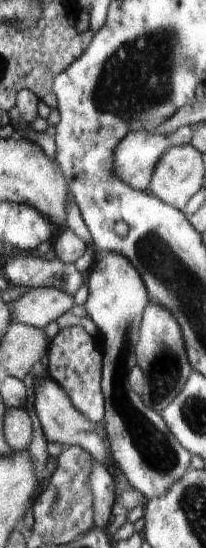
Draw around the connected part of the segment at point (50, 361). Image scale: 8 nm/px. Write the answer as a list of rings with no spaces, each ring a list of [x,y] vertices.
[[[82,326],[64,328],[51,340],[46,364],[48,373],[63,385],[80,412],[86,414],[92,421],[105,423],[108,413],[102,387],[105,357],[95,338],[95,333],[90,333]]]

